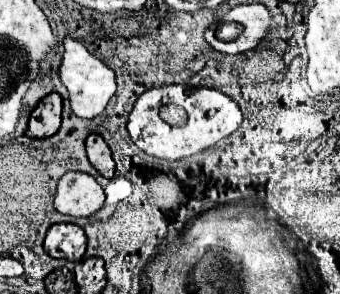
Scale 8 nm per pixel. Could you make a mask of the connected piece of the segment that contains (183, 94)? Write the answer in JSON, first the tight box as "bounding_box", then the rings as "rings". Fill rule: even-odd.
{"bounding_box":[127,84,243,160],"rings":[[[171,84],[171,86],[163,86],[163,88],[151,88],[137,98],[133,110],[129,112],[127,132],[139,150],[143,150],[151,156],[157,156],[157,158],[179,160],[179,158],[193,156],[193,154],[217,144],[219,140],[223,140],[231,132],[235,132],[237,126],[241,124],[241,118],[243,116],[241,116],[239,106],[219,90],[187,88],[181,84]],[[169,102],[185,108],[187,118],[189,118],[187,126],[175,128],[175,126],[169,126],[167,122],[161,120],[159,108]]]}

